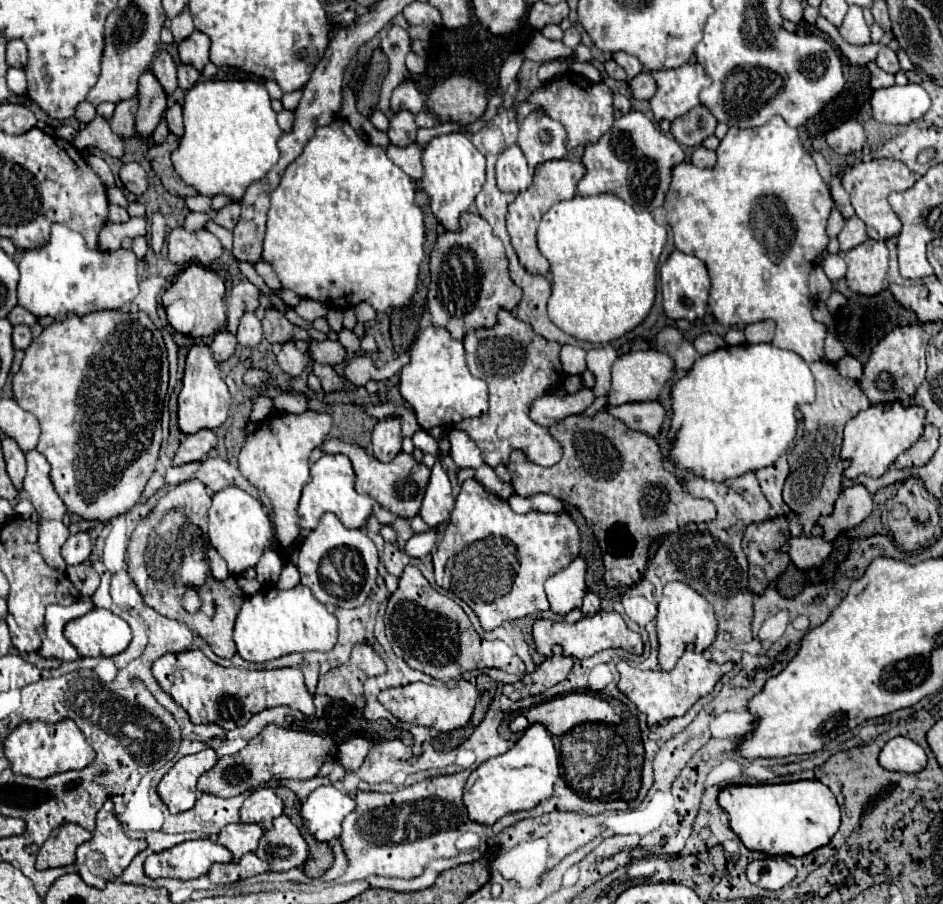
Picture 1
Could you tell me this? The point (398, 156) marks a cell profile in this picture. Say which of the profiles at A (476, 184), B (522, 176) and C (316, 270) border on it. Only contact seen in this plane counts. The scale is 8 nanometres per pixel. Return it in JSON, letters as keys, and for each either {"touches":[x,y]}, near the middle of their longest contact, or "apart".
{"A":{"touches":[422,165]},"B":"apart","C":{"touches":[399,167]}}

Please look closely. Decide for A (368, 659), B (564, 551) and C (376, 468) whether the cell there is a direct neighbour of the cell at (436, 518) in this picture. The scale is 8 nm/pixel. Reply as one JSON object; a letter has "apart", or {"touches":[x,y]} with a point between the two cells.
{"A":"apart","B":{"touches":[450,513]},"C":{"touches":[424,492]}}

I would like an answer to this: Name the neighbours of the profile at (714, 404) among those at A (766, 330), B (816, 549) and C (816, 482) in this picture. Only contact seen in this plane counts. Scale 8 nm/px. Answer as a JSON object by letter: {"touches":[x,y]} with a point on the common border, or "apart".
{"A":{"touches":[758,343]},"B":"apart","C":{"touches":[815,389]}}

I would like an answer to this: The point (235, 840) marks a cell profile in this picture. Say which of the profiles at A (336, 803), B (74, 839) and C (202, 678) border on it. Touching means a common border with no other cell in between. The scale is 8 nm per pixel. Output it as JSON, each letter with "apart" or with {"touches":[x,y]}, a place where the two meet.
{"A":"apart","B":"apart","C":"apart"}

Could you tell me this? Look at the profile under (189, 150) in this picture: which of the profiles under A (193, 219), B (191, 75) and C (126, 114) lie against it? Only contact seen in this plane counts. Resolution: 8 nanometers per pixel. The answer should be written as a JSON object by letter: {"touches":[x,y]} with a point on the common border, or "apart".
{"A":"apart","B":{"touches":[192,86]},"C":"apart"}

